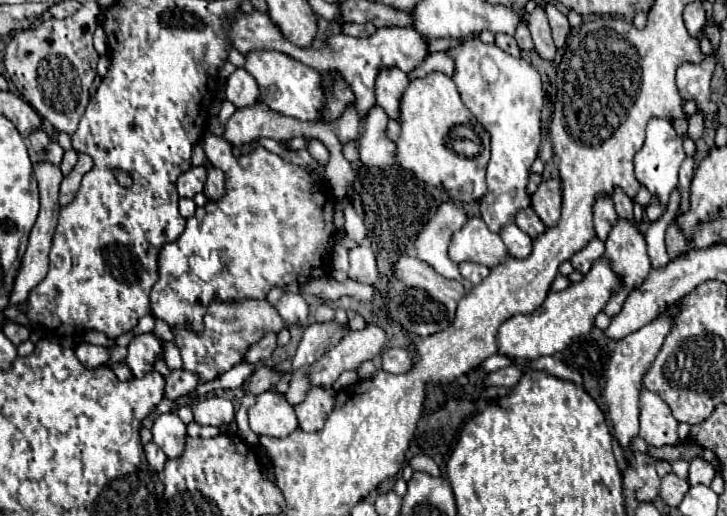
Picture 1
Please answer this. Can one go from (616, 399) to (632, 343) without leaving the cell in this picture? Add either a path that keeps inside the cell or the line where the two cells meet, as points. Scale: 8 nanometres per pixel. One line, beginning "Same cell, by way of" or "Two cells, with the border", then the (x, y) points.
Same cell, by way of (627, 367), (635, 357)

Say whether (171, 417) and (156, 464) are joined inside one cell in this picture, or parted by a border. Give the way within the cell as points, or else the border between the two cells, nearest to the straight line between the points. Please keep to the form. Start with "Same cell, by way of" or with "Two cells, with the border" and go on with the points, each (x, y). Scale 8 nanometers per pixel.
Two cells, with the border (152, 441), (155, 442), (157, 446), (161, 447), (161, 450), (165, 452), (168, 459)

